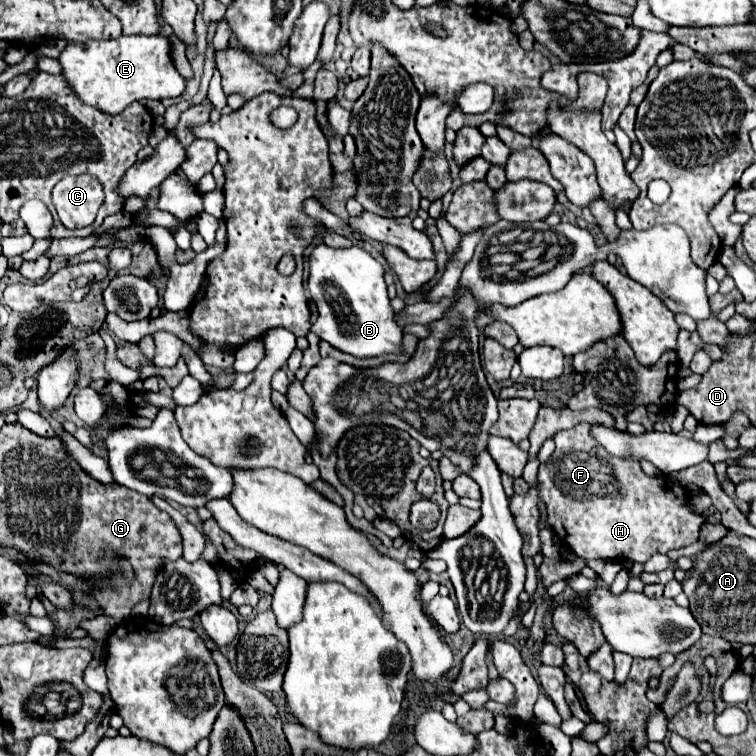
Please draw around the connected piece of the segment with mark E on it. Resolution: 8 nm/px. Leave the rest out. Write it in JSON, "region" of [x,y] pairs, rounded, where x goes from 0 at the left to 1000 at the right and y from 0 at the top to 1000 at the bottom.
{"region":[[[212,45],[90,56],[77,74],[77,82],[82,87],[82,101],[98,124],[111,138],[140,151],[161,148],[177,132],[217,132],[217,127],[225,130],[243,122],[243,103],[225,79],[225,56]]]}

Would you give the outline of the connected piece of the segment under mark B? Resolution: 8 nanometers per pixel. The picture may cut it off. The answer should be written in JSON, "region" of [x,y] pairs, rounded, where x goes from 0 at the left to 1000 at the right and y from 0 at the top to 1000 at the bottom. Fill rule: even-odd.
{"region":[[[426,320],[413,328],[407,347],[410,347],[407,384],[421,405],[421,423],[413,429],[415,442],[421,442],[442,460],[474,474],[503,471],[508,466],[524,468],[532,463],[532,434],[521,429],[521,410],[516,407],[516,394],[511,389],[511,376],[508,376],[508,354],[500,344],[495,344],[481,328],[471,323],[463,328],[439,328]]]}

